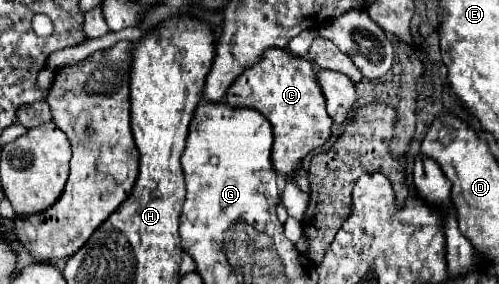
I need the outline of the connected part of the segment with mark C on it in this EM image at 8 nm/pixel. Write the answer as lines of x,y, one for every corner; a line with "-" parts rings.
268,49
262,61
248,67
226,93
226,103
232,107
252,107
260,111
274,129
272,163
282,175
290,175
302,159
330,137
332,117
326,111
326,99
316,79
314,63
304,57
294,57
286,49

